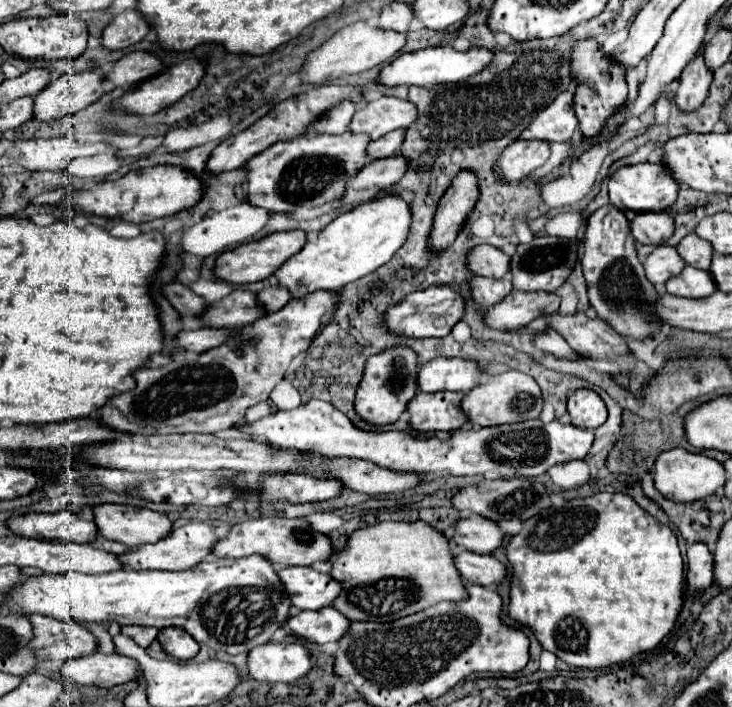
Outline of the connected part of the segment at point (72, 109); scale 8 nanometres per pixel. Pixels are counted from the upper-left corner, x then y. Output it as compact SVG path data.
M98 71L62 75L34 97L34 119L50 121L86 109L104 95Z

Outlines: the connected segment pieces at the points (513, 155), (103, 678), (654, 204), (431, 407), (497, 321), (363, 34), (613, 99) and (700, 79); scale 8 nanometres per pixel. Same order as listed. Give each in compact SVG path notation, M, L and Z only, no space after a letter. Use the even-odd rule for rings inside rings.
M514 141L504 149L500 159L494 165L494 171L502 175L506 181L518 181L530 175L534 169L542 167L544 161L550 157L550 143L548 141Z
M94 653L88 657L68 659L60 669L64 679L70 679L78 685L96 685L96 687L114 687L126 681L136 679L138 665L134 659L124 655L104 655Z
M640 163L640 165L630 165L630 167L622 167L618 169L610 181L610 203L618 209L628 209L628 211L636 211L636 213L644 213L644 211L664 211L668 209L676 197L678 197L678 189L680 185L674 181L670 169L664 163Z
M438 391L438 393L416 393L408 403L410 423L418 431L452 431L468 421L462 411L462 391Z
M512 291L504 301L486 311L486 323L494 329L522 329L538 317L556 313L558 307L558 293Z
M354 23L350 27L340 29L322 47L312 51L308 55L304 67L300 69L300 73L304 75L304 83L324 85L324 83L330 83L330 81L342 77L342 75L360 73L360 71L372 69L376 65L388 63L396 53L400 53L400 49L404 45L406 45L406 33L398 33L392 29L380 29L380 27L368 25L368 23Z
M580 41L572 55L572 75L576 79L576 117L580 129L584 137L598 137L606 121L626 103L626 73L620 73L620 65L604 65L604 53L596 41Z
M696 55L680 75L680 87L674 97L678 109L682 113L690 113L702 107L702 103L708 97L710 83L712 83L712 73L704 69L704 61L700 61L700 55Z

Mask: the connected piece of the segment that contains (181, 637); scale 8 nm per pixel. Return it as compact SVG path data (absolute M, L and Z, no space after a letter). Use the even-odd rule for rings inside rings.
M180 627L162 629L158 635L158 641L160 641L162 649L166 651L166 655L170 655L178 661L190 661L192 657L196 657L196 653L200 649L198 643L194 641L194 637Z

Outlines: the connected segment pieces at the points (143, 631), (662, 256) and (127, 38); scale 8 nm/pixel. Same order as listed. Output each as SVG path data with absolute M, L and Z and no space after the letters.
M122 627L122 633L132 637L140 647L148 647L156 635L158 635L158 629L156 627Z
M660 245L656 247L646 263L644 263L644 269L646 269L646 277L654 283L654 285L664 285L664 281L672 279L672 277L678 277L682 273L682 269L686 267L684 259L678 255L676 247L670 247L670 245Z
M128 9L120 13L104 31L102 31L102 47L108 51L126 49L138 41L142 41L150 33L144 19L136 13L136 9Z

